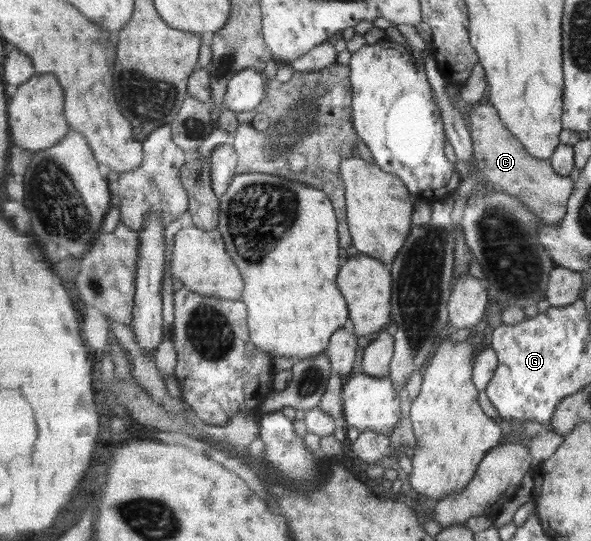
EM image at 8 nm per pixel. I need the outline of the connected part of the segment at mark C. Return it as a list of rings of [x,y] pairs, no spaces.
[[[481,101],[471,105],[469,114],[467,114],[467,122],[471,130],[469,130],[470,141],[472,144],[472,159],[476,170],[491,185],[495,186],[501,192],[507,194],[510,198],[515,198],[527,210],[530,210],[535,216],[539,217],[542,226],[556,225],[566,211],[566,202],[570,195],[573,181],[568,176],[559,176],[554,174],[548,159],[539,160],[533,158],[525,152],[522,144],[503,126],[496,110],[487,101]]]

